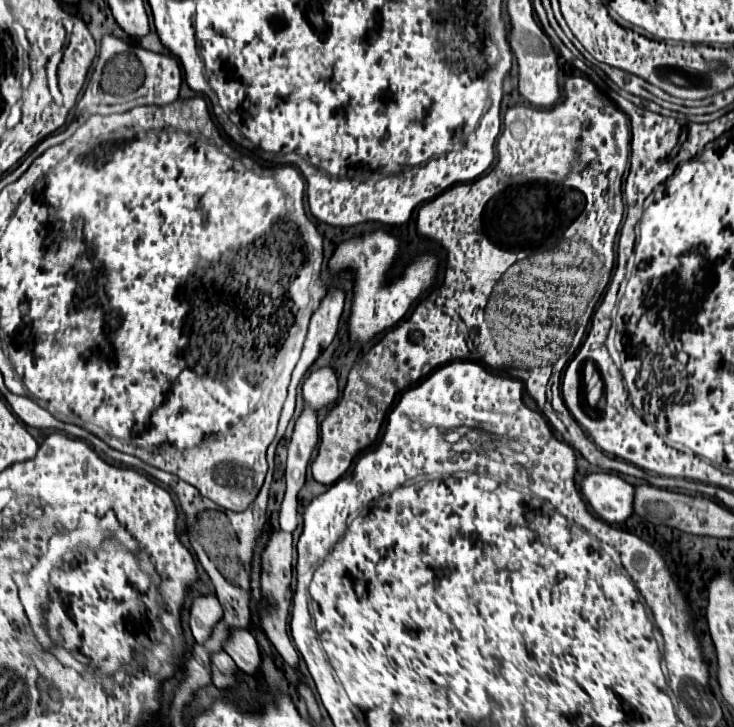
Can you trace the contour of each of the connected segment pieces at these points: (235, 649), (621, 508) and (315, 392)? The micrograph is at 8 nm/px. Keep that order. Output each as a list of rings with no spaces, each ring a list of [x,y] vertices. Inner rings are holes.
[[[236,630],[230,636],[232,640],[224,646],[224,650],[230,654],[234,664],[244,672],[244,674],[256,674],[260,668],[260,650],[254,640],[254,636],[246,630]]]
[[[588,474],[582,480],[582,494],[594,512],[608,524],[624,522],[634,512],[634,486],[618,474]]]
[[[320,368],[316,372],[312,372],[302,386],[302,396],[308,408],[312,408],[314,412],[322,410],[322,408],[330,408],[340,392],[338,392],[338,382],[336,376],[332,372],[332,368]]]

